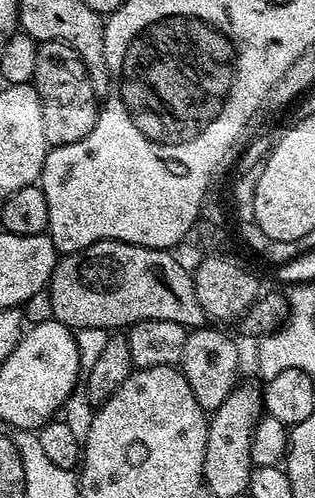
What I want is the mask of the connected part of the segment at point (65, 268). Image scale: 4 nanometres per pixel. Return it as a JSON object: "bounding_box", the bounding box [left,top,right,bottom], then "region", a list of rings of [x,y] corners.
{"bounding_box":[47,236,207,330],"region":[[[110,236],[58,261],[47,289],[51,302],[50,315],[66,328],[123,330],[139,321],[169,321],[183,325],[186,330],[206,325],[207,317],[199,303],[192,273],[180,266],[176,255],[168,249],[141,247],[134,241],[118,240]]]}

